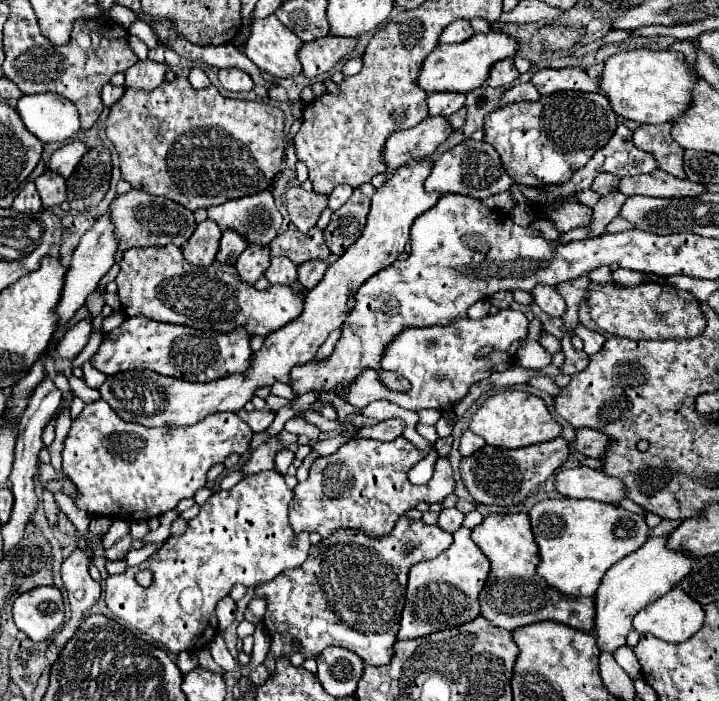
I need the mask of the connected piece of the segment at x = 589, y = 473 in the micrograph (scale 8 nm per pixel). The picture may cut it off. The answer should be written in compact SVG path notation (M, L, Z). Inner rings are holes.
M589 467L563 469L555 477L555 491L561 497L573 499L597 499L617 505L625 497L623 483L615 477L607 477L601 471Z

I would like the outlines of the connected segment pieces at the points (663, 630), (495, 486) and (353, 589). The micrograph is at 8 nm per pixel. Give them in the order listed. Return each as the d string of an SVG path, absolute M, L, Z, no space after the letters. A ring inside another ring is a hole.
M675 587L639 611L633 619L633 629L669 643L683 643L703 627L703 619L703 605L695 603L681 587Z
M551 439L547 443L535 443L535 447L519 447L515 451L505 447L485 445L475 455L461 459L461 479L471 497L481 505L513 507L525 501L527 495L535 493L569 457L569 445L565 439Z
M401 515L401 517L397 519L397 523L395 523L395 527L393 527L393 533L391 533L389 537L383 537L383 539L373 539L373 537L361 533L361 531L335 531L335 535L331 535L329 539L319 541L317 545L311 547L311 553L309 553L307 561L305 561L301 567L291 569L291 571L283 571L283 575L279 575L279 579L273 579L271 583L265 583L263 587L257 587L257 589L255 589L255 595L261 595L261 597L265 595L267 611L265 611L265 617L263 617L263 627L265 627L265 631L267 631L269 637L271 637L271 649L269 649L263 665L265 665L265 667L269 669L269 673L273 675L273 669L275 669L275 667L271 667L271 661L275 663L277 657L287 657L293 665L301 665L305 659L317 657L325 647L331 647L331 645L345 647L345 649L357 653L367 665L387 665L387 663L391 661L393 645L395 645L397 633L399 633L399 615L401 615L403 603L405 603L405 589L407 589L407 573L409 573L409 569L411 569L415 563L419 563L419 561L437 557L437 555L439 555L443 549L447 549L451 543L453 543L453 535L447 533L447 531L443 531L439 525L427 525L423 519L417 519L417 521L415 521L415 519L409 519L409 517L405 517L405 515ZM409 543L417 543L417 547L415 547L409 555L403 555L403 549L405 549L405 545L409 545Z

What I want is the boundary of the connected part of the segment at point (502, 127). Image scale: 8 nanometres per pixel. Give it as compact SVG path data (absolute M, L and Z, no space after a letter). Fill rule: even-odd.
M563 91L541 97L535 103L513 103L501 109L495 109L485 119L485 141L495 147L501 155L503 167L511 177L521 185L529 187L545 187L545 185L563 185L571 179L571 175L587 165L593 153L607 145L617 127L617 115L613 113L609 101L601 93L579 93L579 91Z

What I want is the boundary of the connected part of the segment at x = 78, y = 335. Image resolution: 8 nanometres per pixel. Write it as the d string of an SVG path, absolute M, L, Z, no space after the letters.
M87 317L69 331L65 331L65 335L55 345L55 353L63 359L75 359L81 353L81 349L87 345L89 333L91 333L91 319Z

